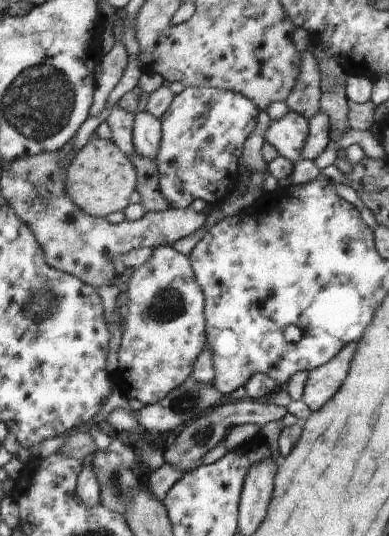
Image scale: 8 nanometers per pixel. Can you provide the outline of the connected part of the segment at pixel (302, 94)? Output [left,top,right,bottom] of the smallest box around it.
[285,49,321,119]

